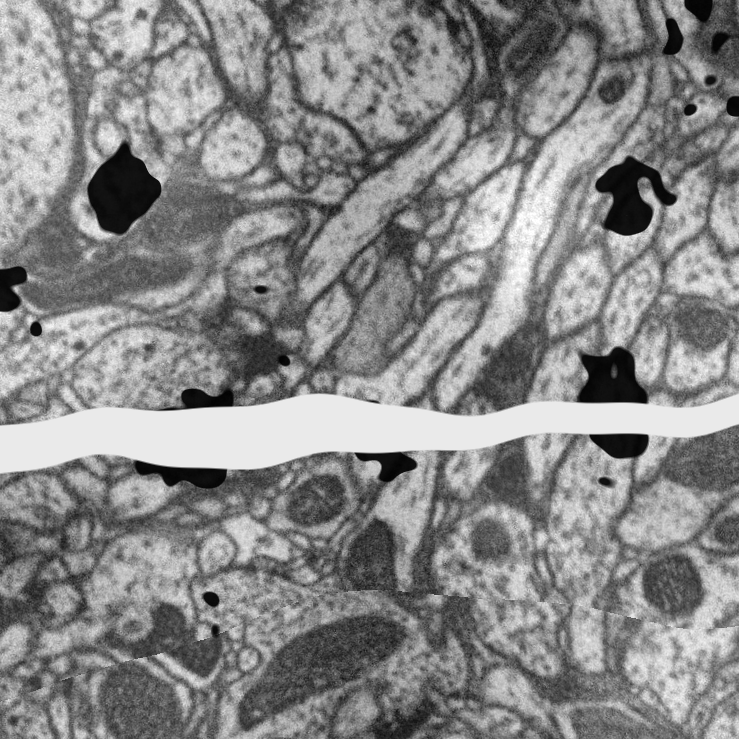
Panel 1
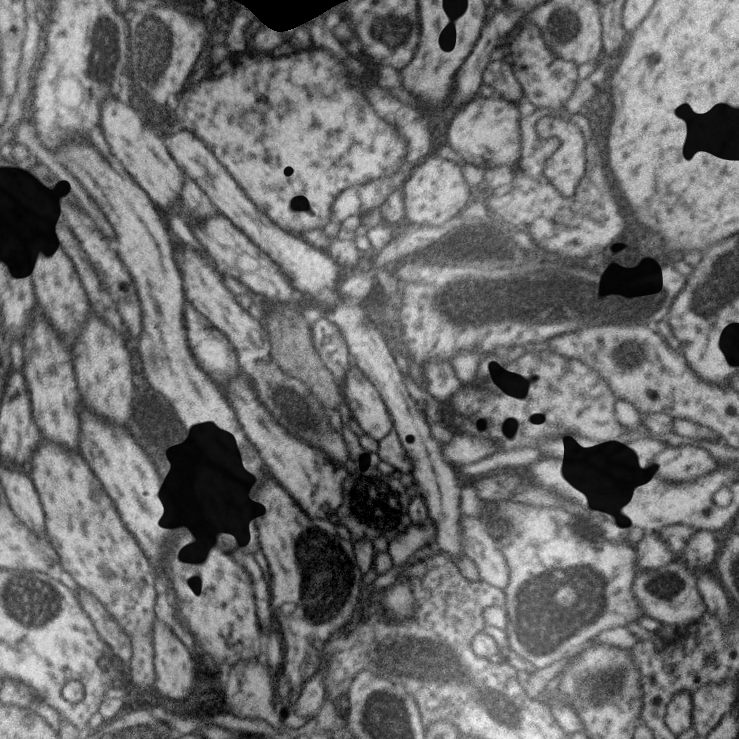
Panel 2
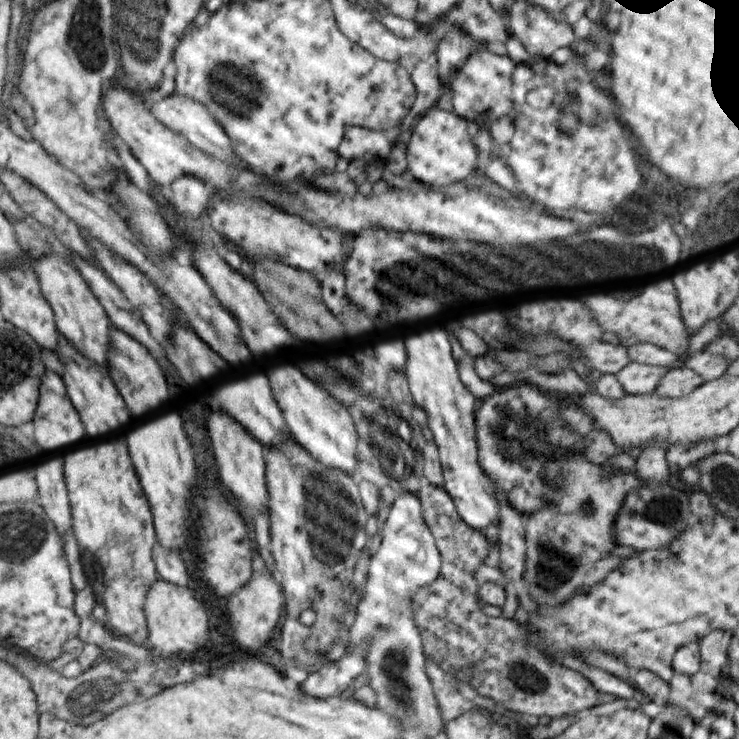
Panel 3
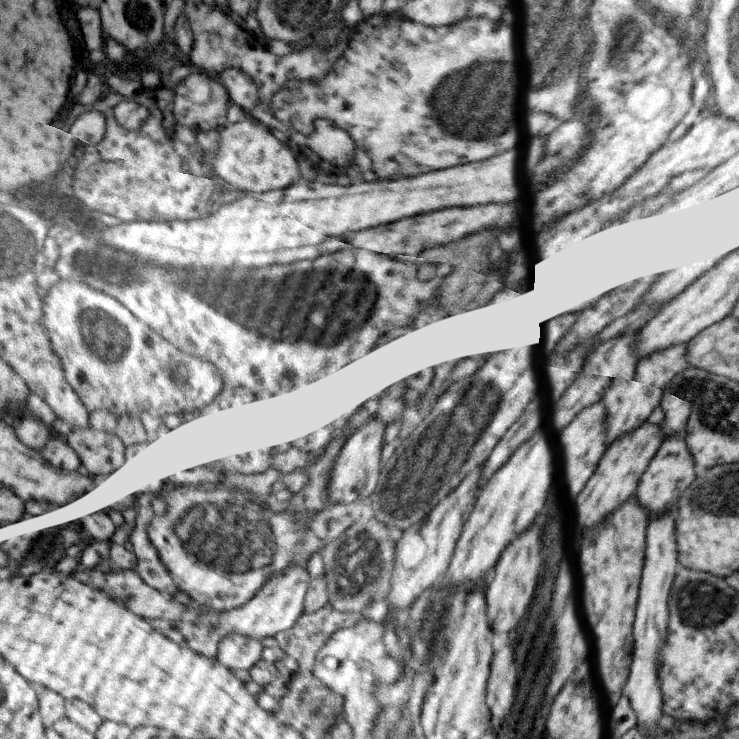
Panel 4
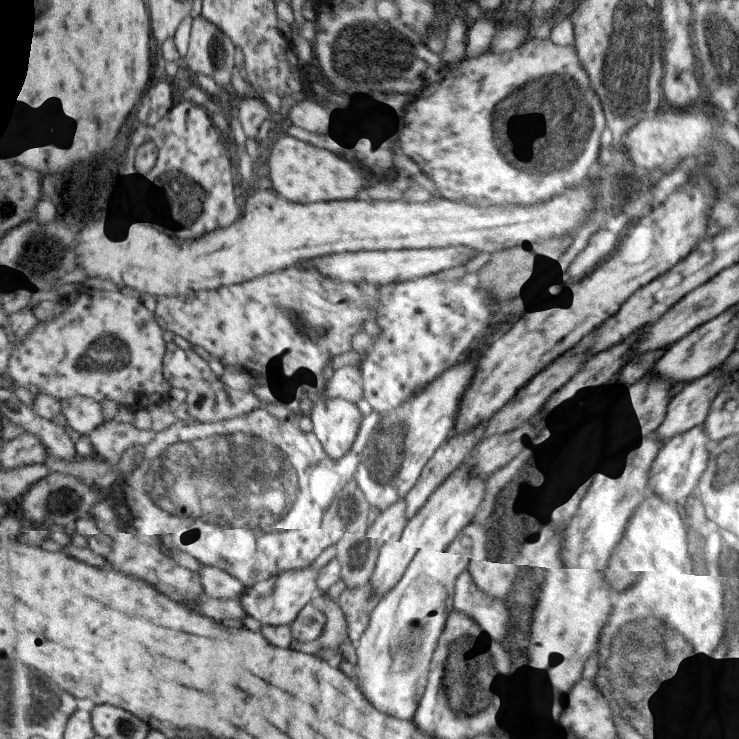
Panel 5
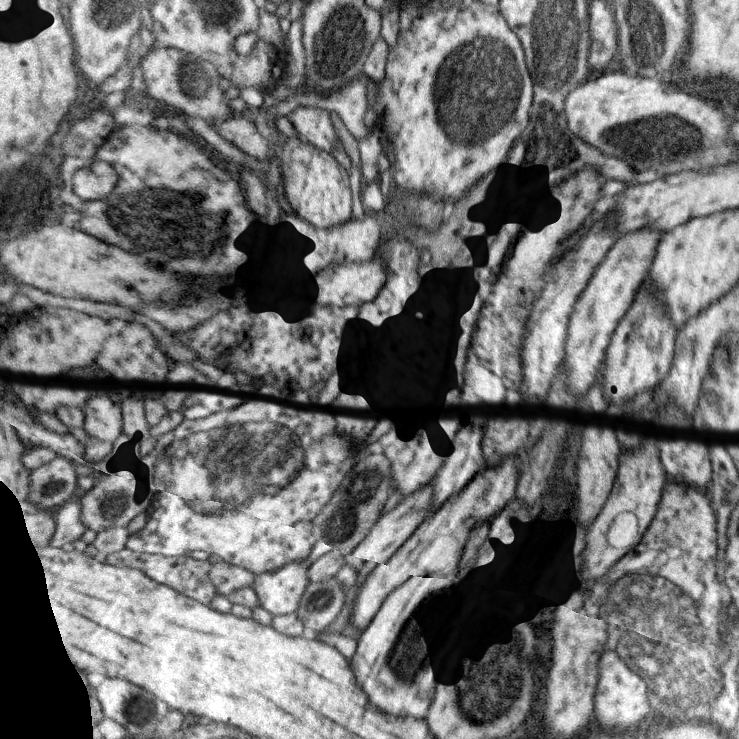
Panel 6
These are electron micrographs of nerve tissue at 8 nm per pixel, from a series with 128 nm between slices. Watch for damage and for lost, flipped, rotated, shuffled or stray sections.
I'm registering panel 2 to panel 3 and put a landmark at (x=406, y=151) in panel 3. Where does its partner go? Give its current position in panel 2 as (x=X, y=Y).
(x=399, y=198)

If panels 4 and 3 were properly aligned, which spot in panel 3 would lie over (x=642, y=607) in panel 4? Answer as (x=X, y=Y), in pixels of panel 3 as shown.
(x=71, y=530)

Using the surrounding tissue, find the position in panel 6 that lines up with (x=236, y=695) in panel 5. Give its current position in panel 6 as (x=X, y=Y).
(x=244, y=677)

